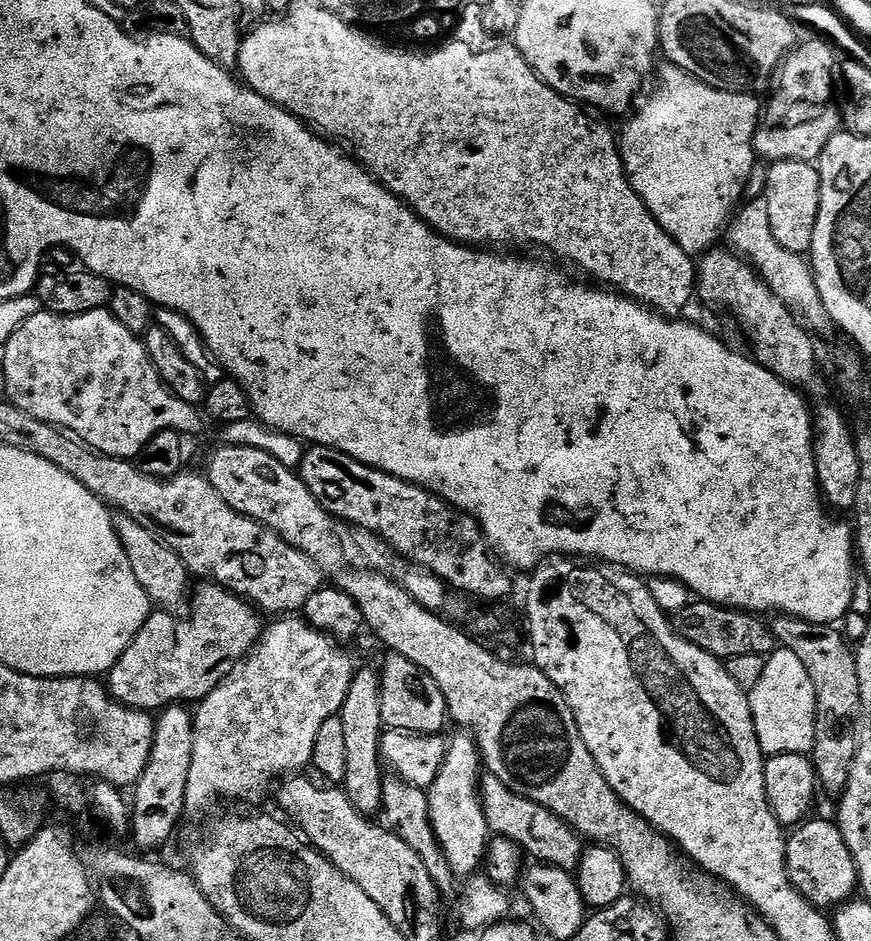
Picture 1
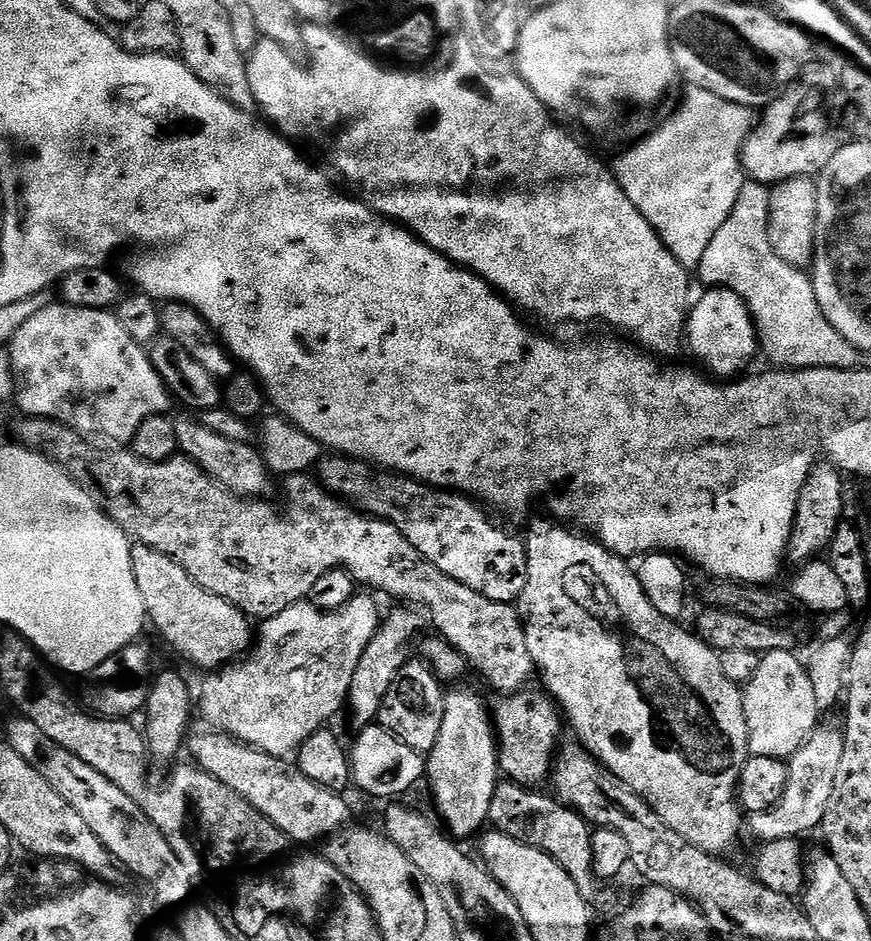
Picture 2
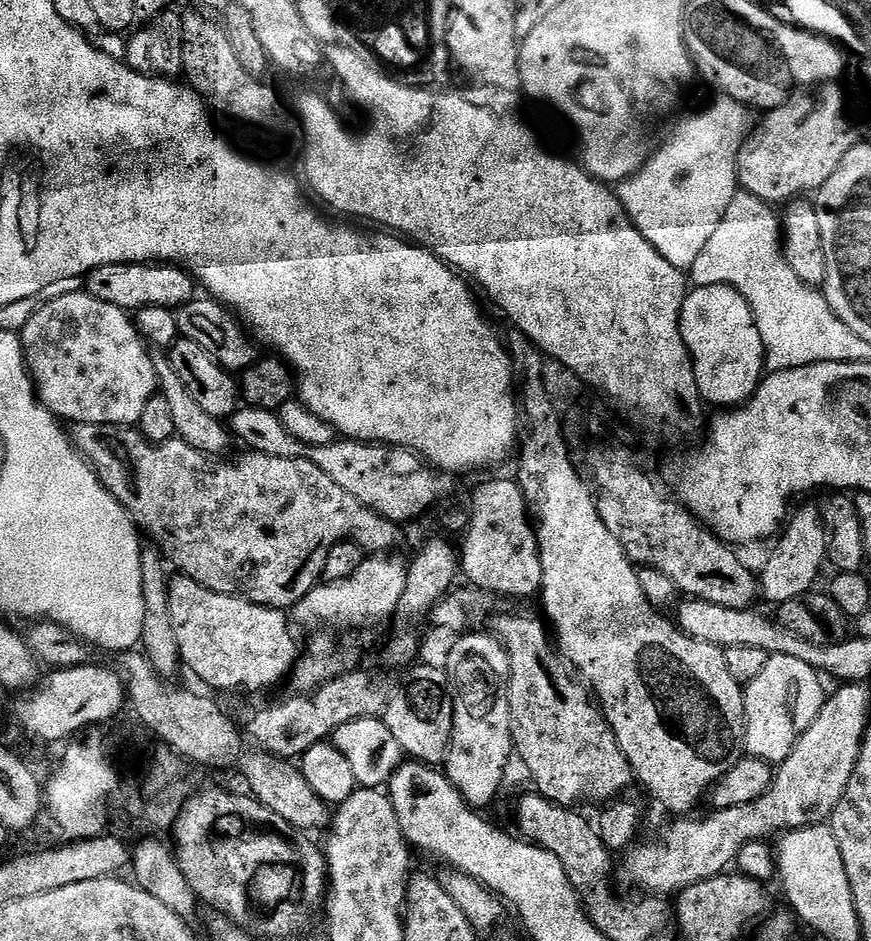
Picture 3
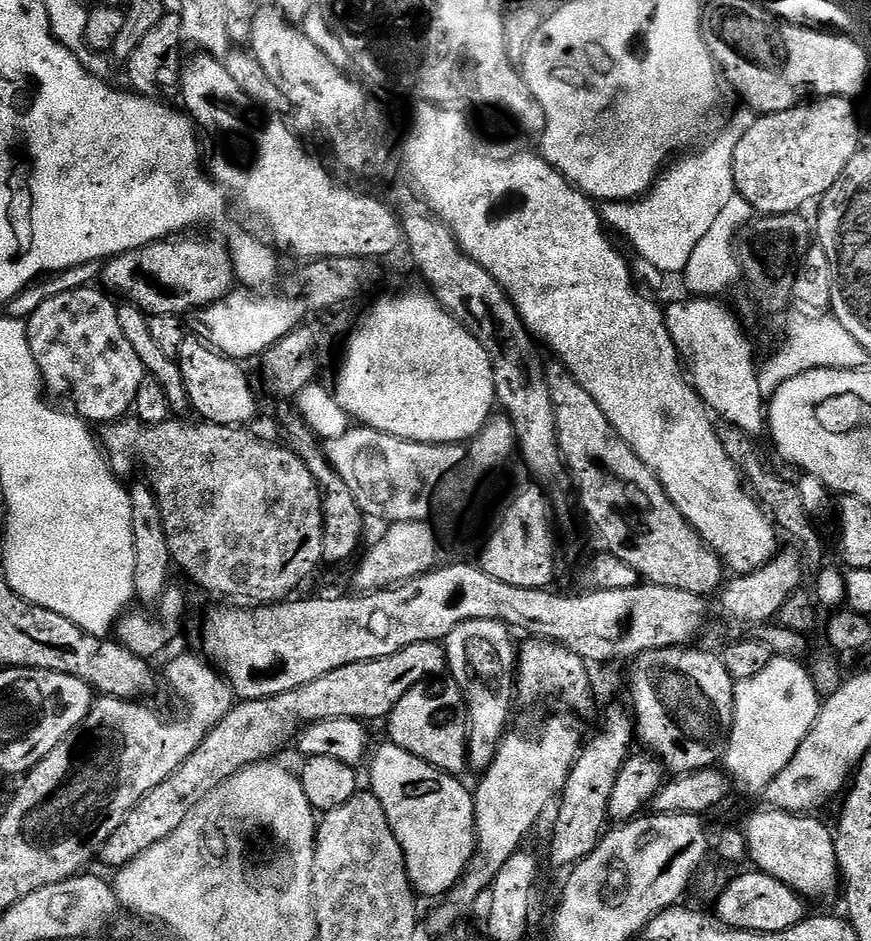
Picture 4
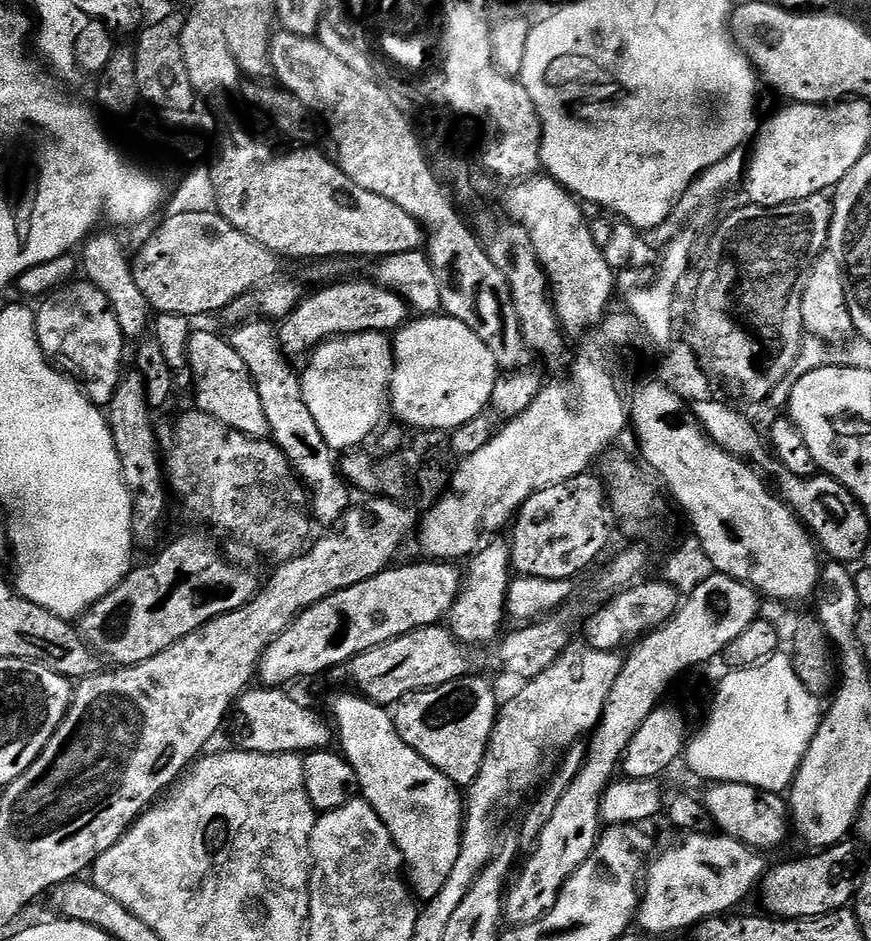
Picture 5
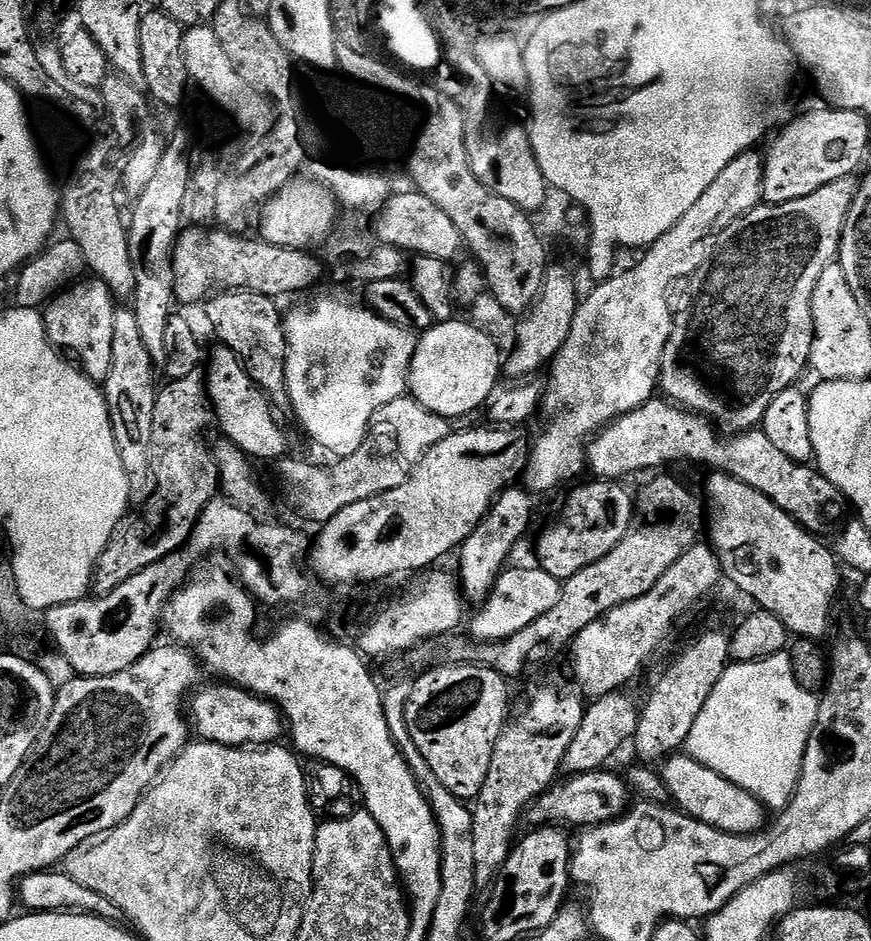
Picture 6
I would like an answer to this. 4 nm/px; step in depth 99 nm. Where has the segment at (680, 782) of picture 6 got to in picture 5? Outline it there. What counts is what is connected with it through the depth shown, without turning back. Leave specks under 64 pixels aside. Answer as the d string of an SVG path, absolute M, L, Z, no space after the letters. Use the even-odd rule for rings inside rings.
M716 782L711 785L708 793L702 796L713 825L723 835L733 836L749 848L765 850L776 848L790 836L790 804L779 792L764 792L749 784L730 784Z

